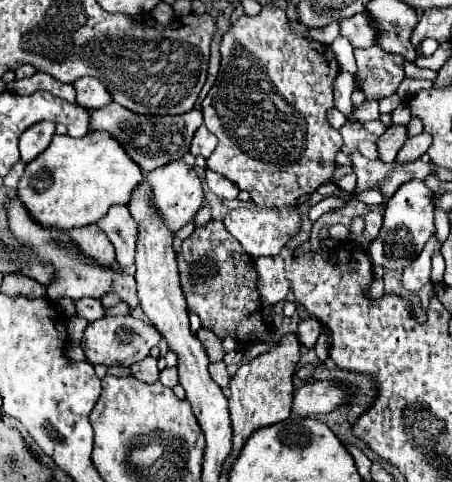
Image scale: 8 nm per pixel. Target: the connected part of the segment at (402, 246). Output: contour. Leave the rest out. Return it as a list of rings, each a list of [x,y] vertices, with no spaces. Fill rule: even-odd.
[[[420,179],[406,181],[386,201],[384,223],[382,223],[378,237],[370,243],[368,255],[374,265],[400,271],[400,269],[408,267],[420,255],[420,249],[424,249],[426,241],[432,235],[434,235],[434,193]]]

